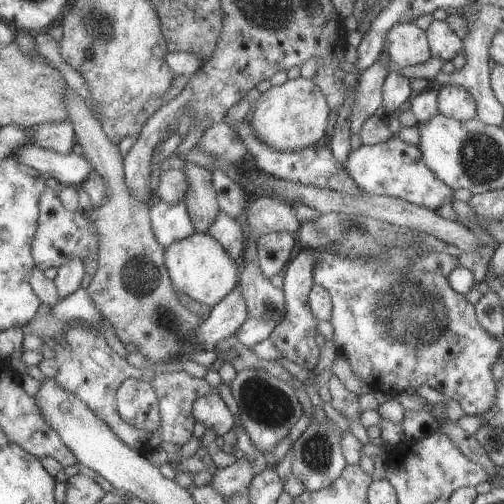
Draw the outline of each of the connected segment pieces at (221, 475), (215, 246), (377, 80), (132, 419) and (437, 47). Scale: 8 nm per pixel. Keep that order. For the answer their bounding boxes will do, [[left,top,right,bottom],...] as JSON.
[[208,459,253,500],[164,232,240,307],[349,60,391,134],[116,379,160,432],[424,20,462,63]]

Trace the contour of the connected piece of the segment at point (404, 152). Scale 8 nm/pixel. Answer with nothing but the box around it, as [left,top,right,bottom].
[344,137,453,211]

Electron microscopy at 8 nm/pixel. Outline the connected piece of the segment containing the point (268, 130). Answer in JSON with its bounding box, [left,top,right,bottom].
[249,76,330,150]

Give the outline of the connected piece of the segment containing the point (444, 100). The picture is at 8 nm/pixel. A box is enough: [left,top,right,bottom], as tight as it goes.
[437,85,476,122]

